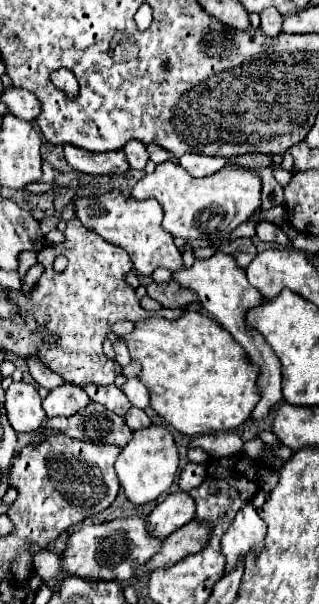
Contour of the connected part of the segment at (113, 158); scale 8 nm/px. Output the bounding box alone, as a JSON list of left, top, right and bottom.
[64,145,130,175]

